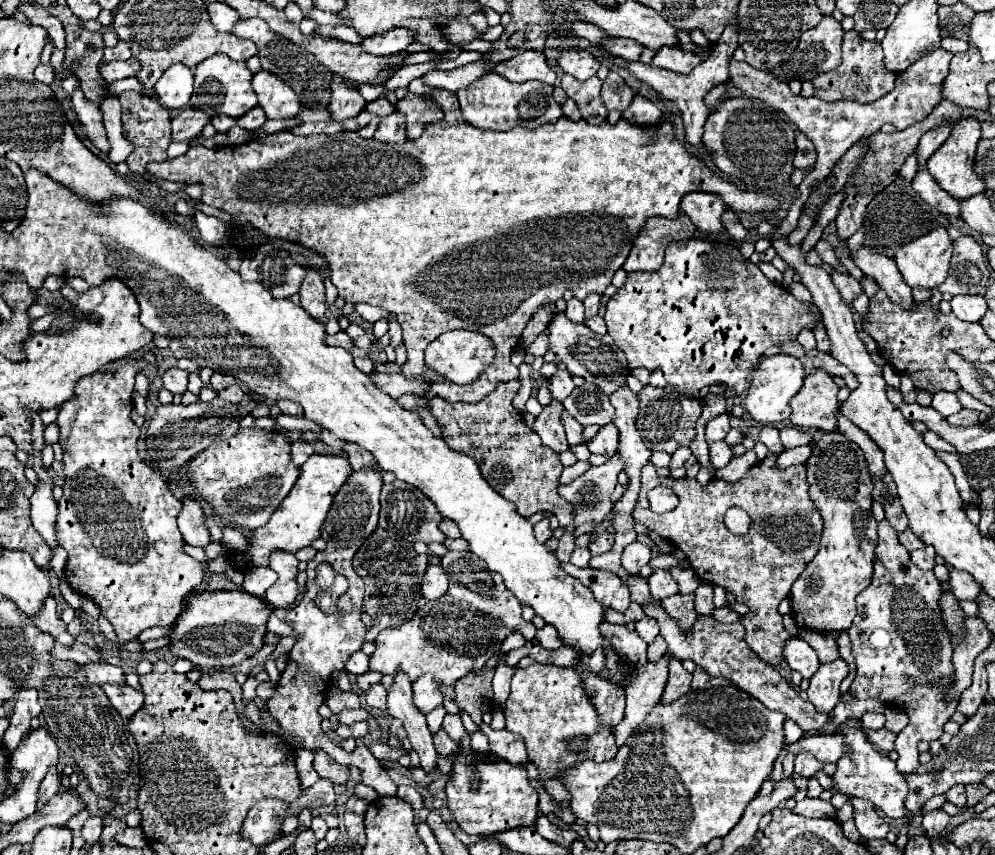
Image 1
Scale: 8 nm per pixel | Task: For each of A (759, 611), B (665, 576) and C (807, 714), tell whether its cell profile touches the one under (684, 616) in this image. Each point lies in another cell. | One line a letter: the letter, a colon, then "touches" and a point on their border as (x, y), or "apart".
A: apart
B: touches (668, 596)
C: touches (674, 619)

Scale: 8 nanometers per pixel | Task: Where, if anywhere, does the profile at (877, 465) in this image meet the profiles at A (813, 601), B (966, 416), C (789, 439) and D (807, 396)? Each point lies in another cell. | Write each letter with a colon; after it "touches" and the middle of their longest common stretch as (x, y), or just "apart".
A: touches (858, 447)
B: apart
C: apart
D: touches (837, 419)

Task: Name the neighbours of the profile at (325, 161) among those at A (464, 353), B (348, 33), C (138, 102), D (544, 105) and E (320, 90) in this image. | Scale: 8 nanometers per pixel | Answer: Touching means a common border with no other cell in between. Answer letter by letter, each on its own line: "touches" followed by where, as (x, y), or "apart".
A: touches (448, 378)
B: apart
C: touches (154, 161)
D: touches (502, 130)
E: apart

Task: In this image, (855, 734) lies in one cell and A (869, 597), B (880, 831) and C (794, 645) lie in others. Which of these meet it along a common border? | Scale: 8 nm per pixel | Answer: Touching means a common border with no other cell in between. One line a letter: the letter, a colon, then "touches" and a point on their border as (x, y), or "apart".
A: touches (898, 770)
B: touches (864, 799)
C: apart

